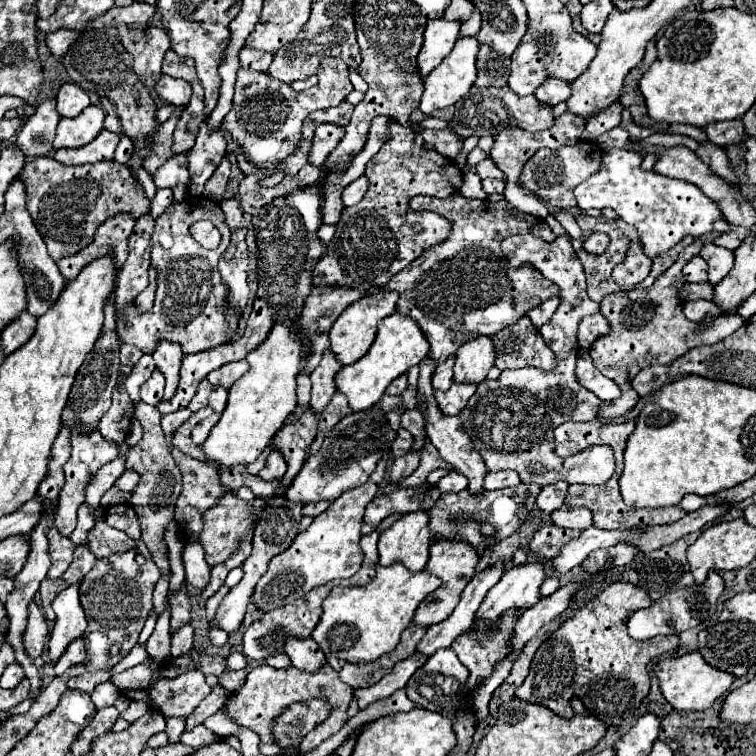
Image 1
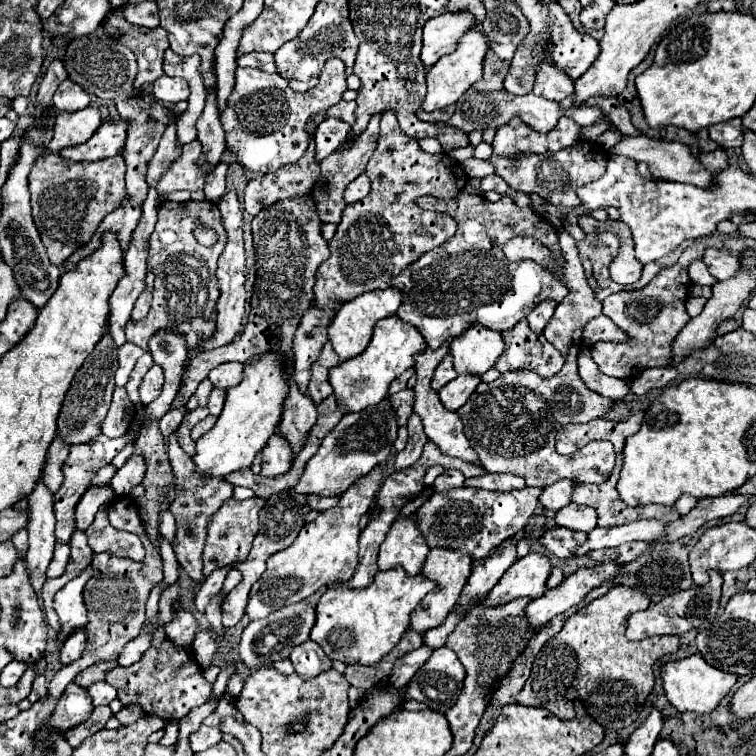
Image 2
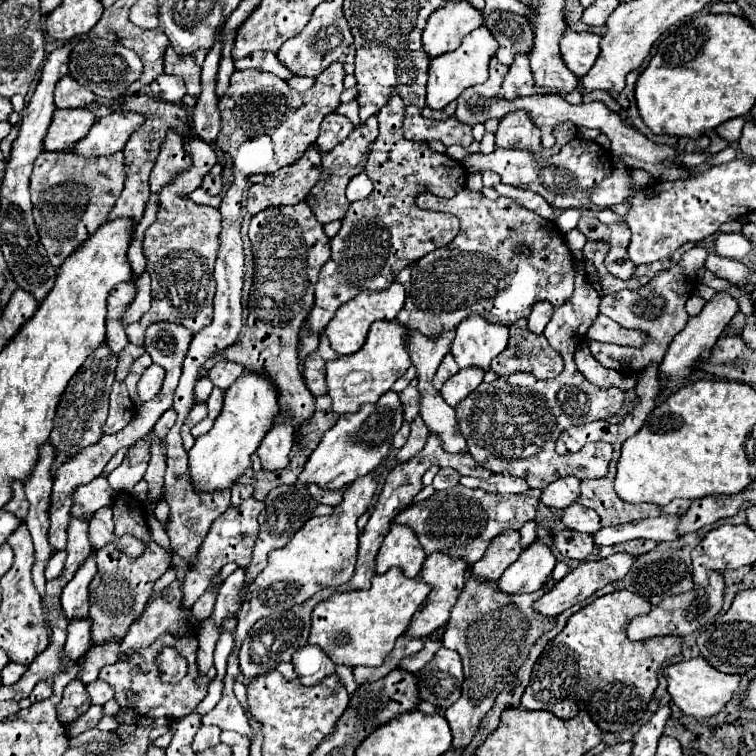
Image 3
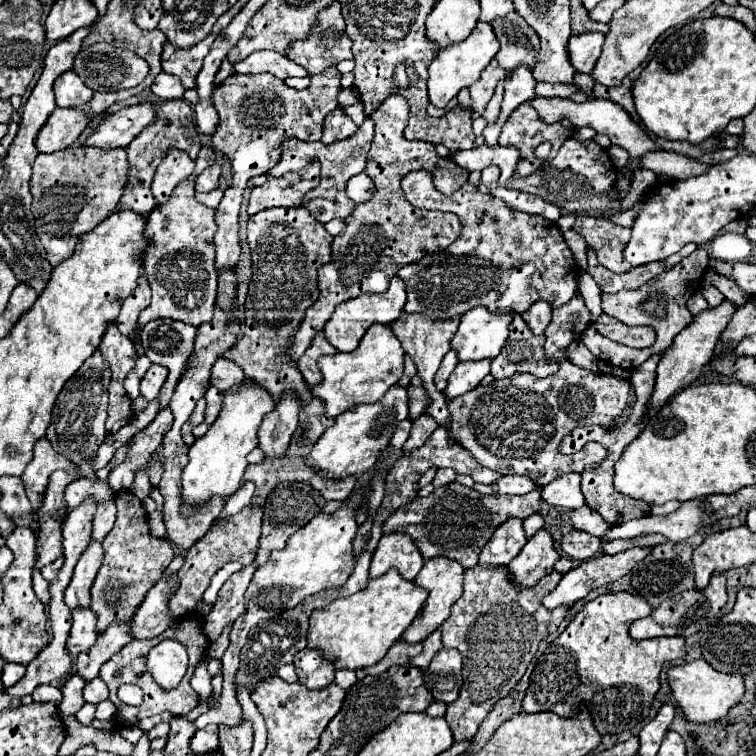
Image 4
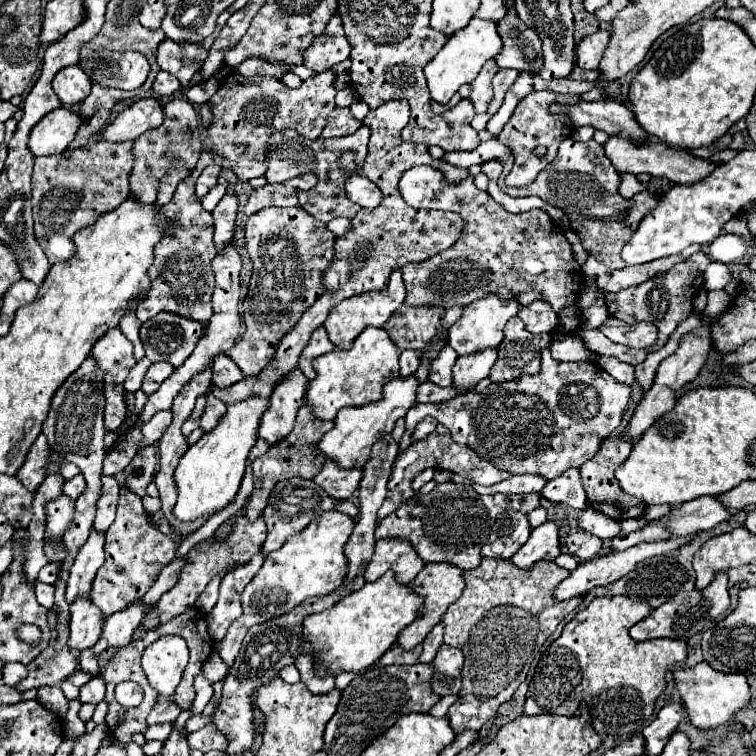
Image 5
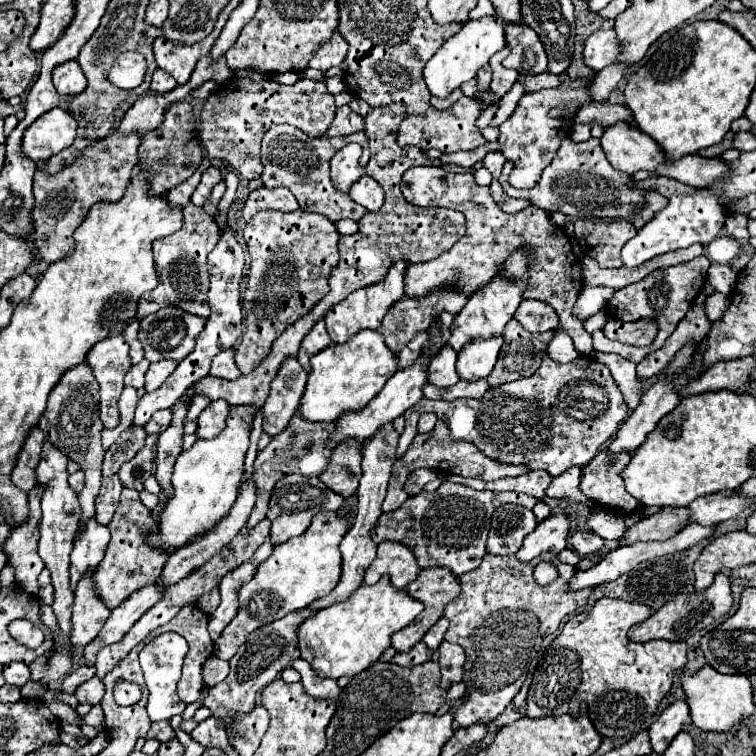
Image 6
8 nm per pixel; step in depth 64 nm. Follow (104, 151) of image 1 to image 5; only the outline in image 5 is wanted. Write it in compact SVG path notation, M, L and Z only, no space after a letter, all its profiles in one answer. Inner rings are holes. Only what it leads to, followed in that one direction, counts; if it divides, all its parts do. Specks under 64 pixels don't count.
M144 98L134 102L130 108L118 114L118 118L108 124L108 128L102 132L106 140L136 140L144 132L158 128L164 120L162 104L154 98Z

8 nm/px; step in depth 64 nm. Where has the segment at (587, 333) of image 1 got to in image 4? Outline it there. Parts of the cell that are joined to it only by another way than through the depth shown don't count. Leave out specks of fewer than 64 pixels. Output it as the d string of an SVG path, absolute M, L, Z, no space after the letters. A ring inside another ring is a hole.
M606 314L600 316L600 320L594 324L594 328L602 336L610 338L612 342L618 342L618 344L624 344L630 348L646 348L646 346L652 346L656 340L656 332L652 326L626 326Z

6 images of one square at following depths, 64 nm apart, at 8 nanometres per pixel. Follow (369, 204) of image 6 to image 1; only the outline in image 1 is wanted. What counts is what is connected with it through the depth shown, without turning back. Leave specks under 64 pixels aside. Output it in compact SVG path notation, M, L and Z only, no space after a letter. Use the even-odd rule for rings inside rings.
M360 176L358 180L354 180L354 182L342 192L342 202L344 202L344 206L354 206L354 204L358 204L358 202L364 198L366 190L368 190L368 178L366 178L366 176Z

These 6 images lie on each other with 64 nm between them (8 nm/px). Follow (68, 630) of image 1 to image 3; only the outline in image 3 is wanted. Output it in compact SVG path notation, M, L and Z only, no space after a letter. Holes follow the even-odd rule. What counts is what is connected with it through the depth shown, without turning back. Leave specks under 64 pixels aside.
M96 550L90 552L88 560L78 568L76 576L62 590L62 610L68 620L88 616L88 586L96 574Z

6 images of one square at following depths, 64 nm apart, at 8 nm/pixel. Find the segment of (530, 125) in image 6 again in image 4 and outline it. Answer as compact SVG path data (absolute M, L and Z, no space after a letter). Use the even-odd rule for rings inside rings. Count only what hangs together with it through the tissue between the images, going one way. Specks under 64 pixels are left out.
M524 102L524 104L520 104L520 108L516 108L516 110L510 114L510 118L506 120L506 124L502 126L502 134L500 134L500 138L498 138L498 144L502 144L502 146L514 146L514 148L520 152L520 160L515 170L515 177L520 178L532 174L544 164L544 160L538 160L538 158L534 156L534 148L536 148L540 142L550 142L550 144L552 144L550 158L554 158L554 156L558 154L558 148L562 146L562 142L568 140L568 138L572 136L572 132L574 132L574 128L572 128L572 124L568 124L566 120L554 122L554 124L540 122L540 116L538 116L536 110L532 110L532 104L530 104L530 102Z

